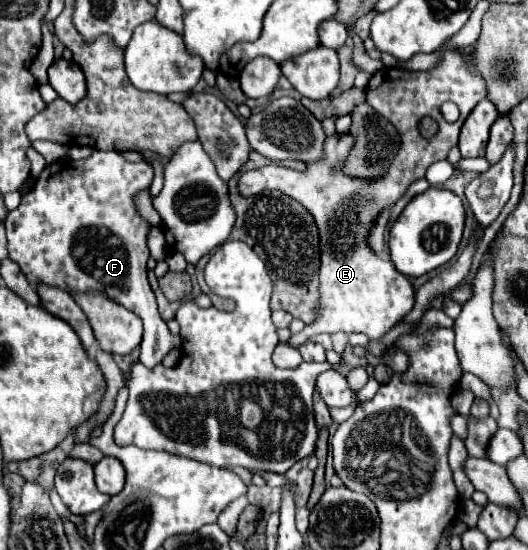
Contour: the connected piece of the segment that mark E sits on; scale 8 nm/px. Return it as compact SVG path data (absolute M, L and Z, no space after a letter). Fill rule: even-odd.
M458 47L448 49L440 63L430 71L404 71L382 69L374 73L366 90L367 102L380 117L390 121L400 133L400 151L388 175L378 181L354 181L342 173L342 163L352 145L350 135L334 135L326 139L326 157L318 165L308 165L304 173L292 171L282 165L268 165L256 171L248 171L240 177L240 193L244 197L256 195L264 189L278 189L306 205L318 221L322 237L322 265L320 265L320 315L304 331L290 337L288 345L298 347L316 333L364 333L370 341L380 341L388 329L398 325L412 309L416 291L410 279L394 269L390 261L380 259L366 247L366 237L378 209L394 205L406 191L406 187L422 179L426 169L448 157L448 151L458 145L458 133L468 113L486 99L486 81L474 69L474 61ZM444 101L460 105L460 119L456 123L444 121L440 107ZM432 117L438 123L434 137L426 139L420 133L420 121Z

